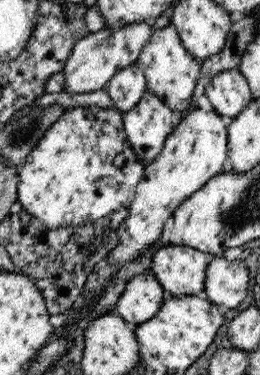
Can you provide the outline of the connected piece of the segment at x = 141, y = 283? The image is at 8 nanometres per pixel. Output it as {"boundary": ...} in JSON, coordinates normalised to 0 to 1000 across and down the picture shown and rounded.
{"boundary":[[[585,725],[519,733],[446,811],[465,851],[535,869],[585,851],[646,787]]]}

